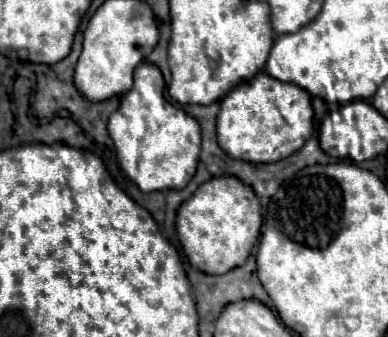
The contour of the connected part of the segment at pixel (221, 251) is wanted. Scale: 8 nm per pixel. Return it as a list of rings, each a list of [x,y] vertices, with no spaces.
[[[213,177],[207,183],[203,183],[191,199],[187,199],[185,203],[181,203],[179,211],[177,211],[177,235],[181,241],[181,247],[191,263],[191,267],[207,273],[207,275],[223,275],[239,265],[245,263],[245,259],[249,257],[259,231],[261,231],[261,205],[257,195],[253,193],[253,189],[249,185],[245,185],[241,179],[237,177]]]

